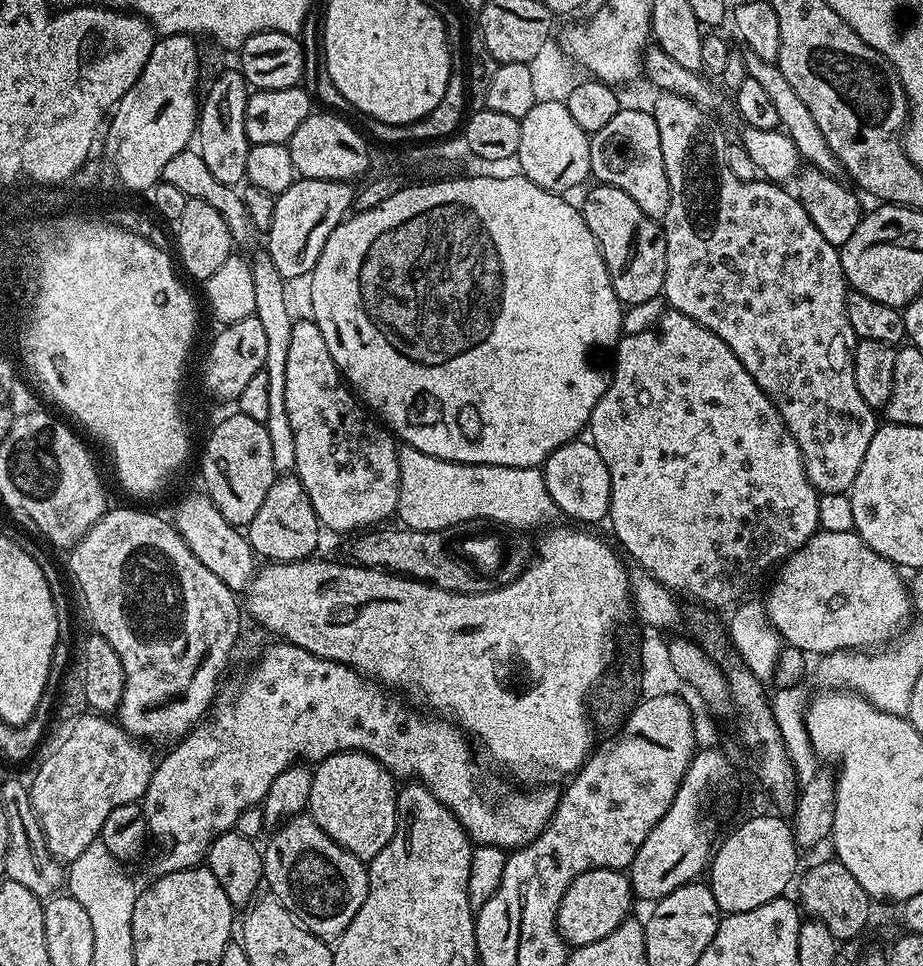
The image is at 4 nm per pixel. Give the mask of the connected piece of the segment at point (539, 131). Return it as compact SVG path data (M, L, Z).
M536 101L536 105L520 122L518 150L514 157L520 163L519 171L527 180L551 192L563 193L570 186L578 186L589 179L590 139L589 133L574 122L565 101Z

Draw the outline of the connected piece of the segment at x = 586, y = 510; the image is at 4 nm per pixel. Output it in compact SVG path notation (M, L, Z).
M577 438L568 444L558 446L554 454L544 459L542 471L546 490L561 517L569 516L572 519L569 521L579 522L584 526L592 526L588 524L596 524L599 520L602 522L608 520L610 470L606 470L602 454L598 454L598 450L587 439Z

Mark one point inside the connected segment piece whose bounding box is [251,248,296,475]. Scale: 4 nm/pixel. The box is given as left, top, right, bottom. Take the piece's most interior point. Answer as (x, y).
(268, 285)

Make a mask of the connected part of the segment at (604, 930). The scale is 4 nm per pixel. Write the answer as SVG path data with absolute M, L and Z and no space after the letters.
M595 868L578 874L578 878L574 878L574 882L570 882L570 886L562 894L556 928L565 944L581 948L598 942L598 938L606 938L610 930L618 930L622 921L629 919L631 912L628 911L632 904L634 905L632 884L621 869Z

